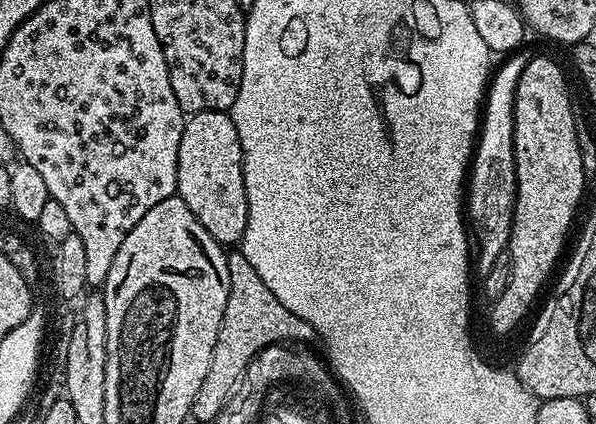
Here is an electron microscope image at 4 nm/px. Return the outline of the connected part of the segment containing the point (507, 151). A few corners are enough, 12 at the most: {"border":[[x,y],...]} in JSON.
{"border":[[513,52],[484,96],[466,187],[474,269],[510,244],[518,190]]}

